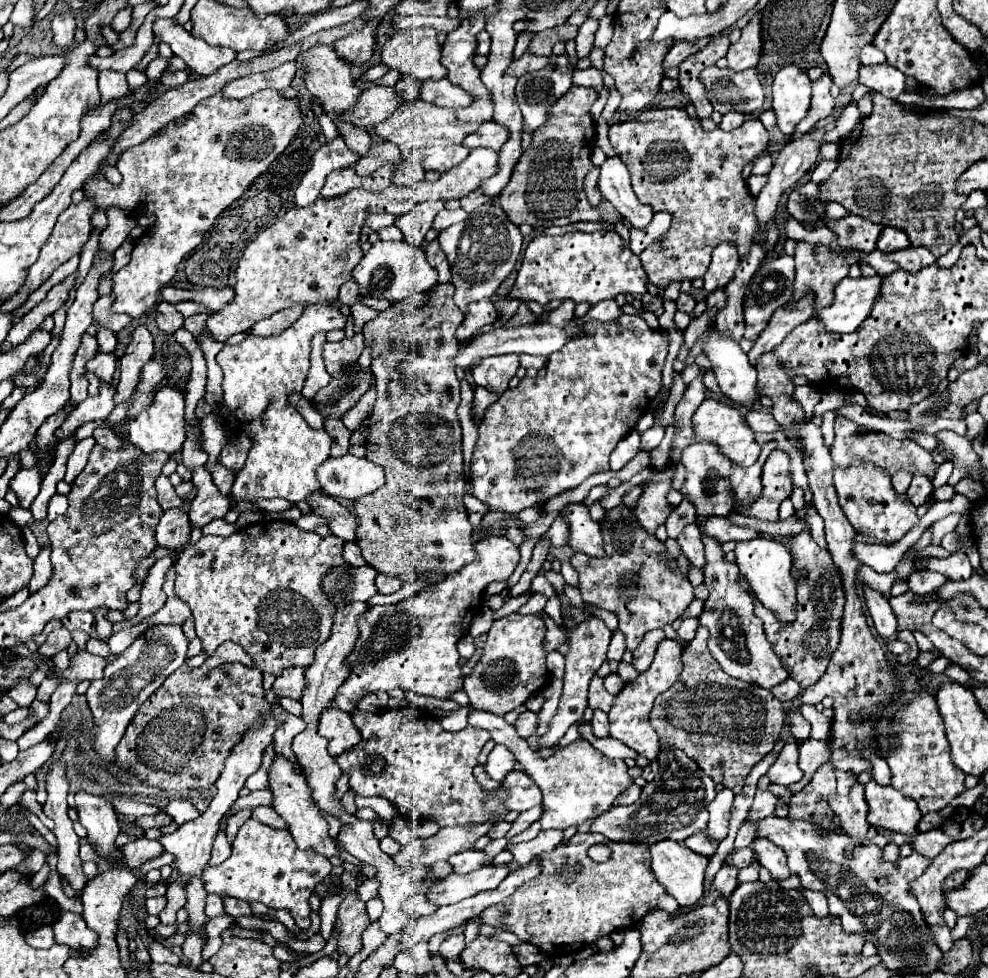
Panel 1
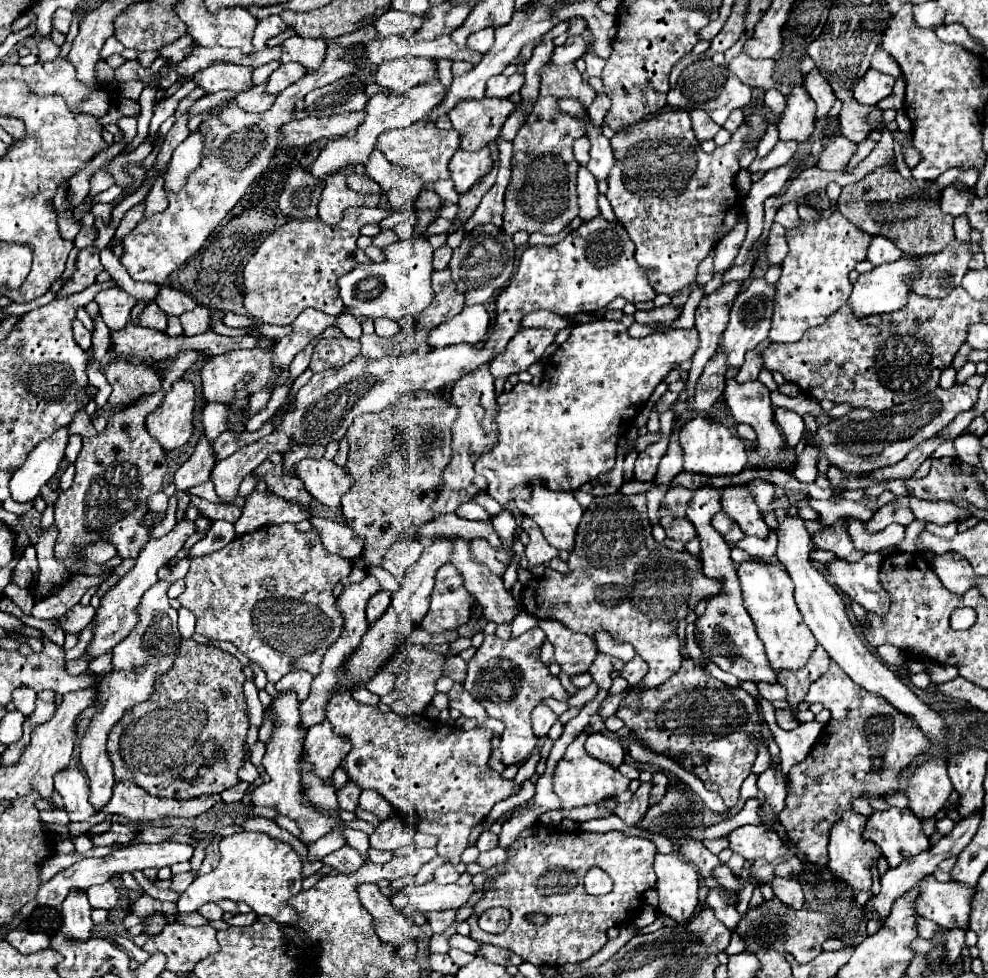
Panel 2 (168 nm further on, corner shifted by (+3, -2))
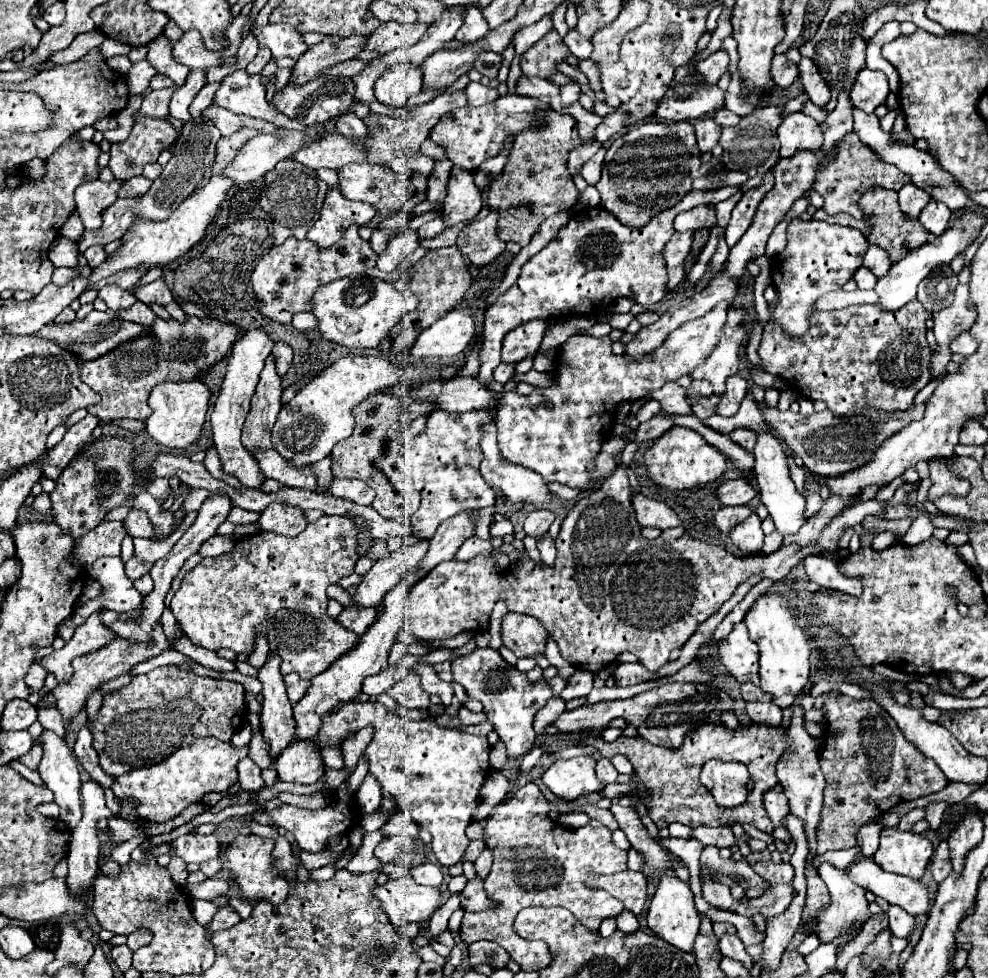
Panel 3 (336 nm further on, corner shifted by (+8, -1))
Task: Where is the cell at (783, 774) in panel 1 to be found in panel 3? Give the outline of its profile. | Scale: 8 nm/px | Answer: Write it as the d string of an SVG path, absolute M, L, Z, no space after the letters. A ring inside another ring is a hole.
M777 784L769 792L765 792L763 802L765 802L765 810L767 810L773 826L779 826L781 818L789 814L789 804L787 804L787 796L783 794L783 788Z

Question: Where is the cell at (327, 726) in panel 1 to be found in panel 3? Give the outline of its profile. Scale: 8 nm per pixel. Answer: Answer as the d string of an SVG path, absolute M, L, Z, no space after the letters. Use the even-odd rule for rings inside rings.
M291 742L273 764L277 778L295 784L313 784L323 774L321 754L311 746L311 742Z

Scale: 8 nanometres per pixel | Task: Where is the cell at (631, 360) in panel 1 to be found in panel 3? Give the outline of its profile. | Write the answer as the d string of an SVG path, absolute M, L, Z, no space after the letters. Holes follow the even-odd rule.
M717 304L705 316L689 320L671 332L669 338L643 362L629 362L625 354L615 356L611 352L609 336L571 336L555 356L557 386L547 390L535 388L531 396L519 396L517 392L503 394L495 414L501 454L509 462L541 474L547 482L587 490L587 464L595 460L601 444L609 438L614 418L611 412L620 402L639 400L653 390L663 388L665 382L677 380L689 374L695 366L703 364L719 342L719 332L725 326L725 318L731 308L733 304ZM543 398L551 400L553 406L545 408L539 402Z

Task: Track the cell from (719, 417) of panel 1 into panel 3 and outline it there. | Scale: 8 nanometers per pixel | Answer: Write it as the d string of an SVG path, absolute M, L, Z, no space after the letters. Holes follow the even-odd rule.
M673 426L661 438L657 438L651 448L647 448L643 454L643 464L647 466L647 476L655 486L663 490L691 490L717 480L727 468L727 458L717 448L709 446L701 434L689 428Z

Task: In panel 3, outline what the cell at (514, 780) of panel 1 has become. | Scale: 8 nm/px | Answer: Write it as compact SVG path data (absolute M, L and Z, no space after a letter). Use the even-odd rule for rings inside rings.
M347 702L341 708L337 708L335 712L327 714L323 718L323 726L319 730L317 740L323 746L335 746L341 744L341 740L353 732L353 730L361 730L365 726L373 724L375 726L375 736L371 740L371 744L365 750L365 756L369 760L369 772L379 780L383 796L393 796L399 804L401 810L409 812L411 818L421 826L427 828L433 836L431 848L437 856L437 860L441 864L445 864L445 868L453 866L455 862L461 860L469 840L465 836L465 828L471 822L471 812L477 808L477 796L479 790L487 778L489 772L489 742L487 736L475 736L475 734L467 734L461 728L449 728L449 726L439 726L435 722L433 716L425 718L425 720L403 720L397 714L389 712L385 706L377 704L377 702Z

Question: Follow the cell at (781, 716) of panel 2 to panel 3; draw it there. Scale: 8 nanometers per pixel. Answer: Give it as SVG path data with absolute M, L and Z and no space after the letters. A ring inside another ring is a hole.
M771 702L747 704L745 712L753 722L767 722L767 724L773 724L773 726L781 724L781 710Z

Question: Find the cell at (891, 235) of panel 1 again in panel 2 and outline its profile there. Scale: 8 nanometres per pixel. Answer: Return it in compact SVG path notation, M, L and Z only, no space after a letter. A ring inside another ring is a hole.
M874 237L868 247L868 261L872 265L898 261L902 255L904 253L900 253L900 249L894 245L894 241L888 241L888 237Z

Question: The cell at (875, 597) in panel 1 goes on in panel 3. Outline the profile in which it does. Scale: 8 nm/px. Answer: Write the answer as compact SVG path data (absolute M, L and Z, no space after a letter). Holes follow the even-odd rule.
M807 556L807 560L803 560L805 564L805 572L807 578L815 584L819 584L821 588L831 588L831 590L839 590L851 596L861 596L861 582L857 578L847 578L839 572L837 562L827 560L823 556Z

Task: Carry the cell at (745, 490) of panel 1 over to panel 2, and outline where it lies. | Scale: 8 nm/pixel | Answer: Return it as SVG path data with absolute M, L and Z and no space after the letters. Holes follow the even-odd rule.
M726 485L722 487L722 511L732 517L746 535L756 535L760 539L768 537L770 529L766 527L762 513L752 497L748 485Z

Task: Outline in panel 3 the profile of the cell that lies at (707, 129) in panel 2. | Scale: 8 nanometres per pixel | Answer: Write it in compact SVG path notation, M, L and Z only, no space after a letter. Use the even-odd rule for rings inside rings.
M713 118L695 120L695 132L697 132L697 146L701 154L711 152L719 142L719 126L713 122Z

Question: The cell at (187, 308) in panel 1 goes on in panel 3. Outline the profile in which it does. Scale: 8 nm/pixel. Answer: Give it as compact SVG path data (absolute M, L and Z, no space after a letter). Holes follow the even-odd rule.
M155 280L155 282L151 282L151 284L143 284L143 286L139 286L139 288L133 288L131 292L135 294L135 298L137 298L139 302L145 302L145 304L157 302L157 304L165 306L165 304L169 304L169 302L175 300L173 294L171 294L171 290L167 288L167 284L165 284L163 280Z

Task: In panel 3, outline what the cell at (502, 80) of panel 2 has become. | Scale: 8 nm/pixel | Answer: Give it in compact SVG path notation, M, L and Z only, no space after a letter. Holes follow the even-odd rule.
M469 82L467 88L465 88L465 92L467 92L467 104L473 106L473 108L489 104L489 102L493 102L499 96L495 88L483 86L481 82Z

